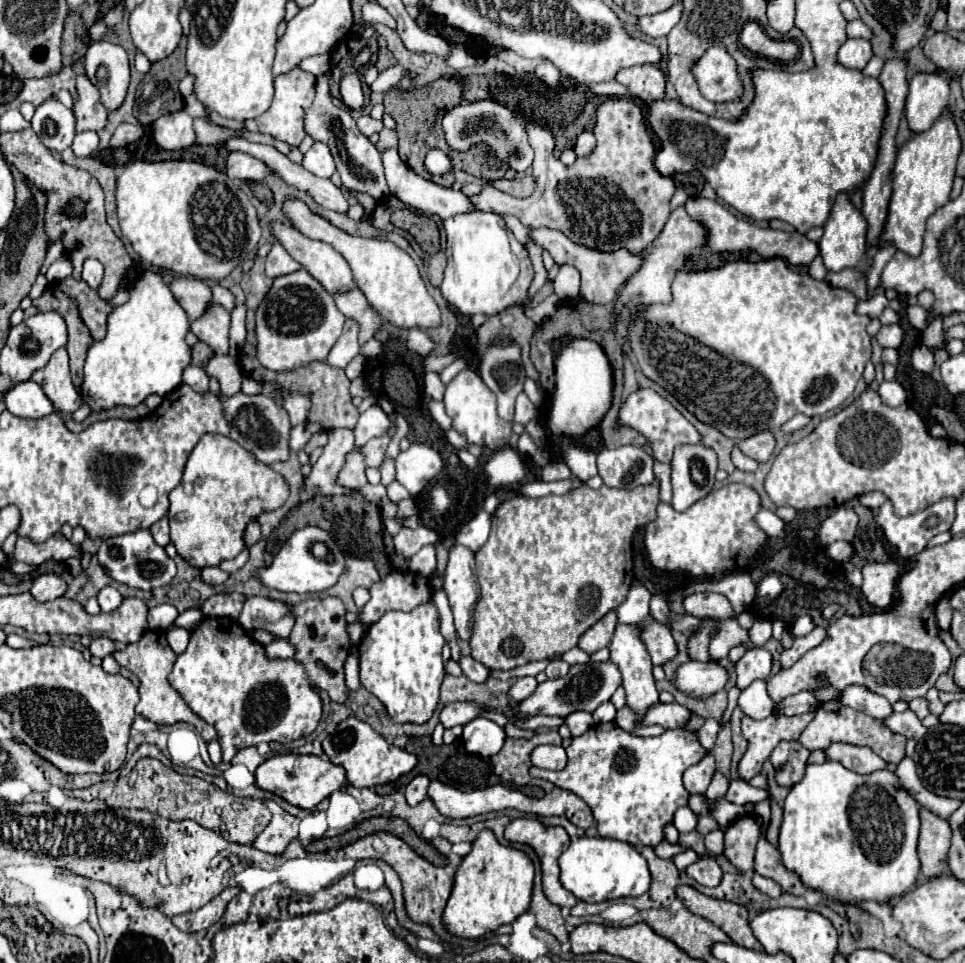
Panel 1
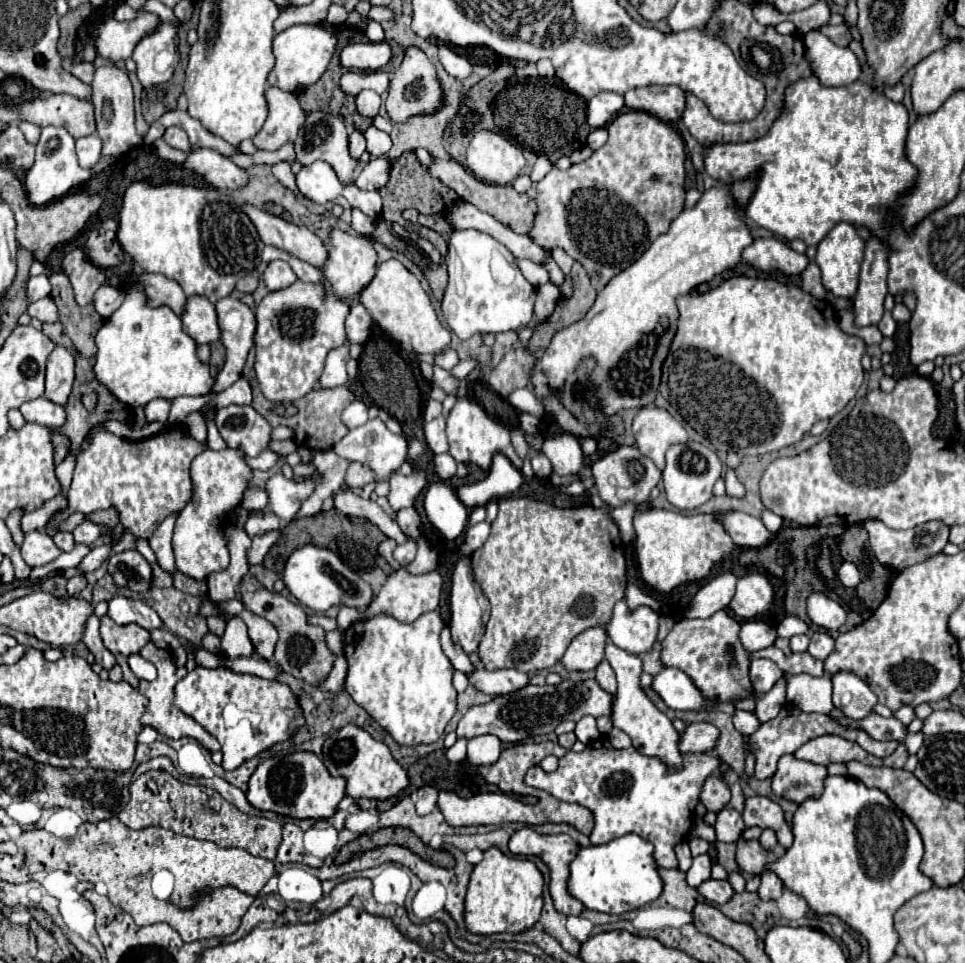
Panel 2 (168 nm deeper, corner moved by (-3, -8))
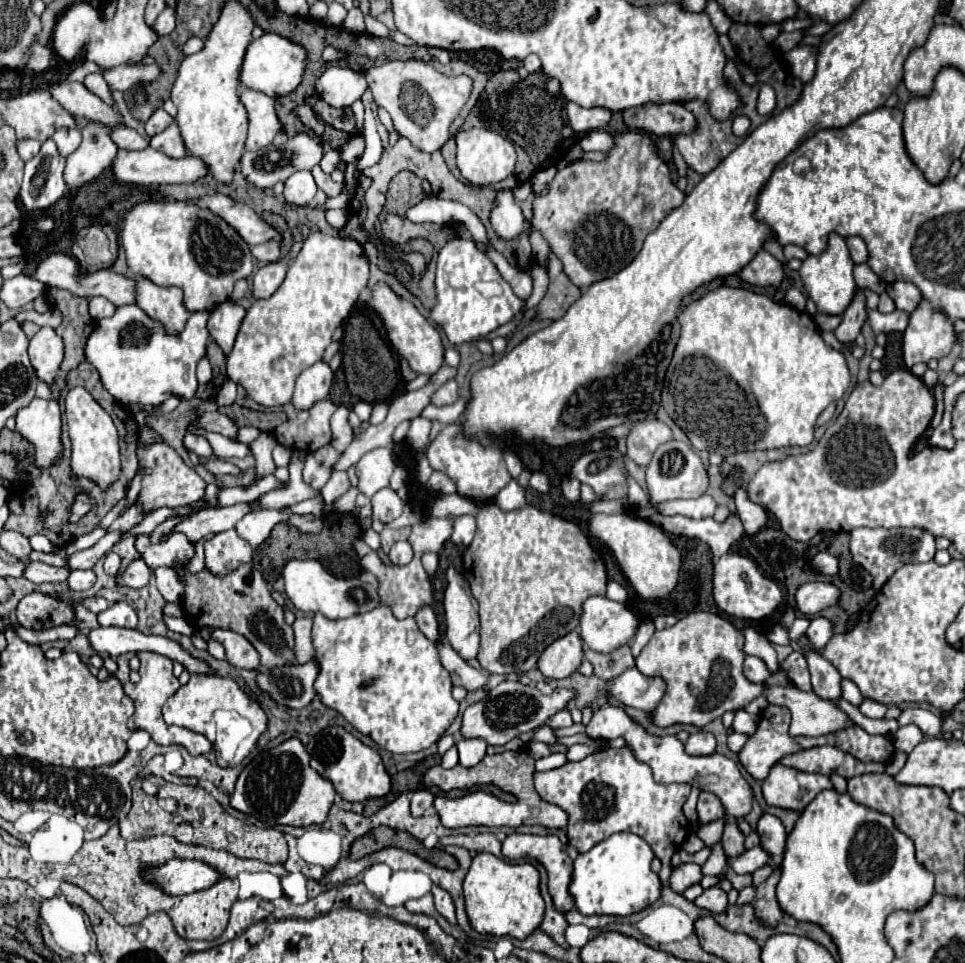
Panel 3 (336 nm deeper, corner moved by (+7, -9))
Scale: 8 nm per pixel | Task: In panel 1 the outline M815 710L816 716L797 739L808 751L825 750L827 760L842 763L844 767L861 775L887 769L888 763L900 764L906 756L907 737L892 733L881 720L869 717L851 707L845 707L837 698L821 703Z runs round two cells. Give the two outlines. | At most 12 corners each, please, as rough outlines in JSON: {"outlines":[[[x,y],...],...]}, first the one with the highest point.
{"outlines":[[[838,702],[821,703],[797,739],[808,751],[832,743],[869,747],[900,764],[907,737]],[[832,743],[827,760],[861,775],[888,767],[869,747]]]}

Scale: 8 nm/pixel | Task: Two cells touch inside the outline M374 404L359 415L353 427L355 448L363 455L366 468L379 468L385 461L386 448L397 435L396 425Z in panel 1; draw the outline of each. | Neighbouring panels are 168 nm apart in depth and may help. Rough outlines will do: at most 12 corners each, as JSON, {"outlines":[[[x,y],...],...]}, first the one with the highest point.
{"outlines":[[[374,404],[353,427],[355,448],[385,436],[393,422]],[[392,424],[385,436],[359,448],[366,468],[381,467],[386,448],[397,435]]]}

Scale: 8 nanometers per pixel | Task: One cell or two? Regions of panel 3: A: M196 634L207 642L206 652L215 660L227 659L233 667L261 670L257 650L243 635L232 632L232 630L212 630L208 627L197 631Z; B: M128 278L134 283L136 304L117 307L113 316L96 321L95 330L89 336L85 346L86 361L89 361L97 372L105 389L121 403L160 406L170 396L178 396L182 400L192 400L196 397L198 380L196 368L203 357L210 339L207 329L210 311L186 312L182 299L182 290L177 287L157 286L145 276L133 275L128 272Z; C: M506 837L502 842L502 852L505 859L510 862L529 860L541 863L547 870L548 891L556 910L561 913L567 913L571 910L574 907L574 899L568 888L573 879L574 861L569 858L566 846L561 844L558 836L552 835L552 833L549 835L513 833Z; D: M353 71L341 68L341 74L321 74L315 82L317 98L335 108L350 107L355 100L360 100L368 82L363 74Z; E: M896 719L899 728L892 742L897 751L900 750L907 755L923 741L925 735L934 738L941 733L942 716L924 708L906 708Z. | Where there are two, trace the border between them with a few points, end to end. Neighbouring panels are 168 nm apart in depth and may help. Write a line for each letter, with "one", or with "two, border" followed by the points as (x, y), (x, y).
A: two, border (206, 641), (213, 637), (224, 649), (226, 658)
B: two, border (136, 302), (150, 317), (160, 321), (169, 332), (174, 334), (181, 330), (191, 313)
C: one
D: one
E: two, border (899, 727), (913, 723), (924, 735)

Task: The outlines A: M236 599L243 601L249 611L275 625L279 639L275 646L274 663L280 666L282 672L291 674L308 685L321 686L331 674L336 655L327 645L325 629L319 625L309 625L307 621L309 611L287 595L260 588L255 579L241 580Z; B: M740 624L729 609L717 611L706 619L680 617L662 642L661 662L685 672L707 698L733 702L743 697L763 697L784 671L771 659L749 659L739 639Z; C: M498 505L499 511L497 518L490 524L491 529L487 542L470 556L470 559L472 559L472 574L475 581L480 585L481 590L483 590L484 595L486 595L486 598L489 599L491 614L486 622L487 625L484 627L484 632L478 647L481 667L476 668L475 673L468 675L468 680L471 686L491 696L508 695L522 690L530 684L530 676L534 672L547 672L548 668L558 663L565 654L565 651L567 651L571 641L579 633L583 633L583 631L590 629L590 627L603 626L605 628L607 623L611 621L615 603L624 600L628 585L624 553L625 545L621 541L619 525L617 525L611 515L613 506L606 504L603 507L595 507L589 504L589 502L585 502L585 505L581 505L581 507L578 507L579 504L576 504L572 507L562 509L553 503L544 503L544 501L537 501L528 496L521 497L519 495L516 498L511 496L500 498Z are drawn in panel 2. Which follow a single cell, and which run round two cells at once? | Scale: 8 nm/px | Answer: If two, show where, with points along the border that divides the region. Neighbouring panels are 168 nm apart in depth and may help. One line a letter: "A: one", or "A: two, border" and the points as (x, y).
A: one
B: two, border (751, 660), (748, 677), (754, 695)
C: two, border (481, 667), (488, 670), (510, 667), (530, 675)

